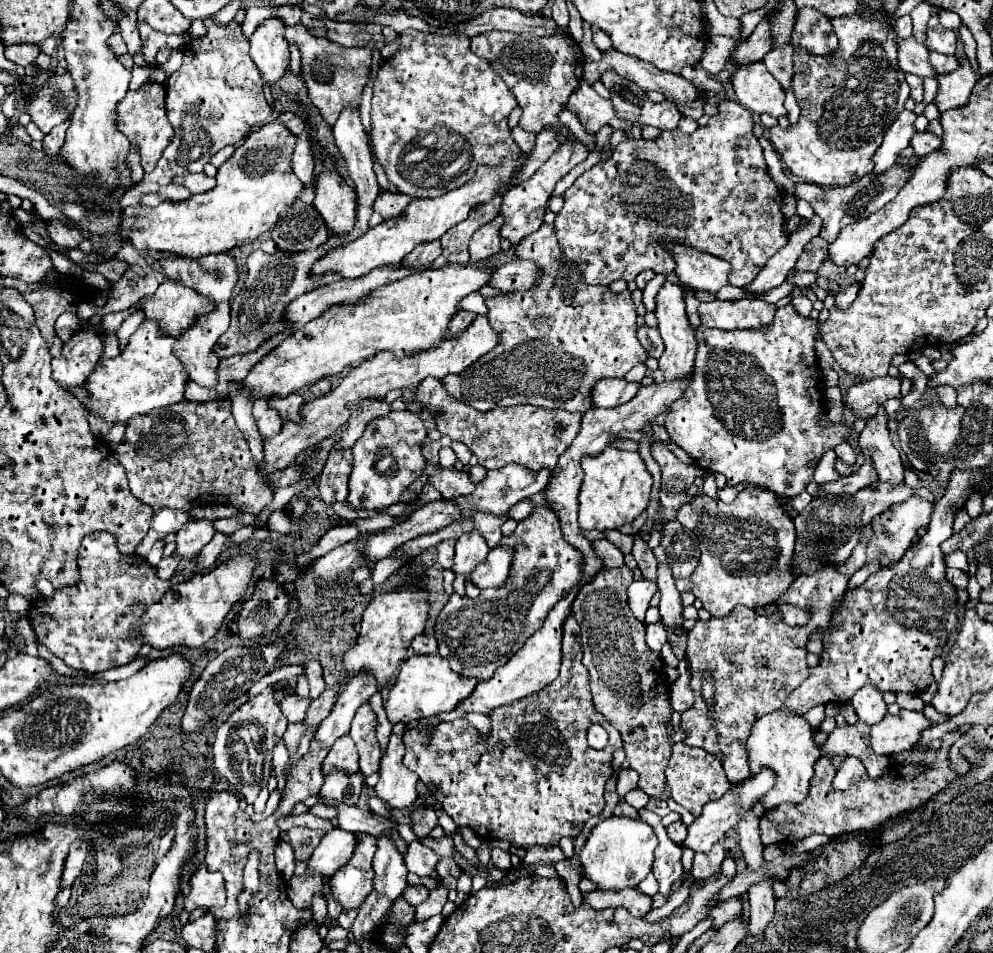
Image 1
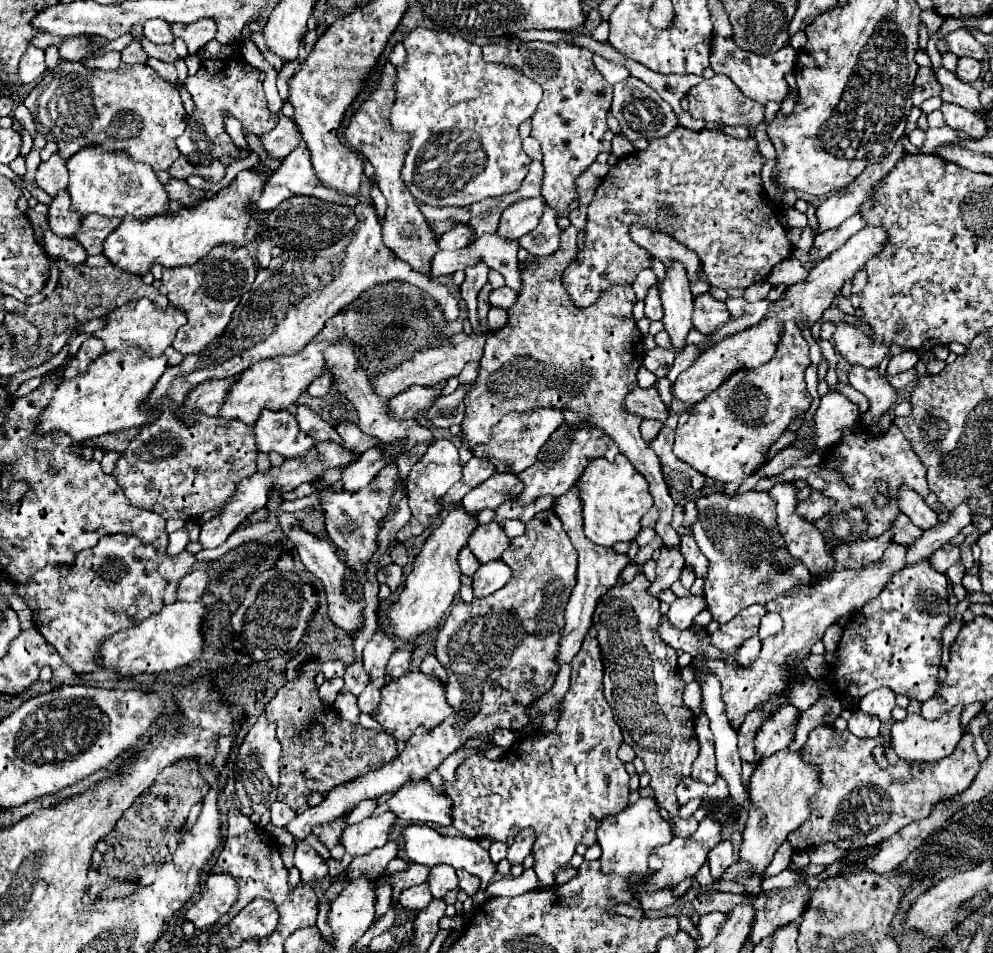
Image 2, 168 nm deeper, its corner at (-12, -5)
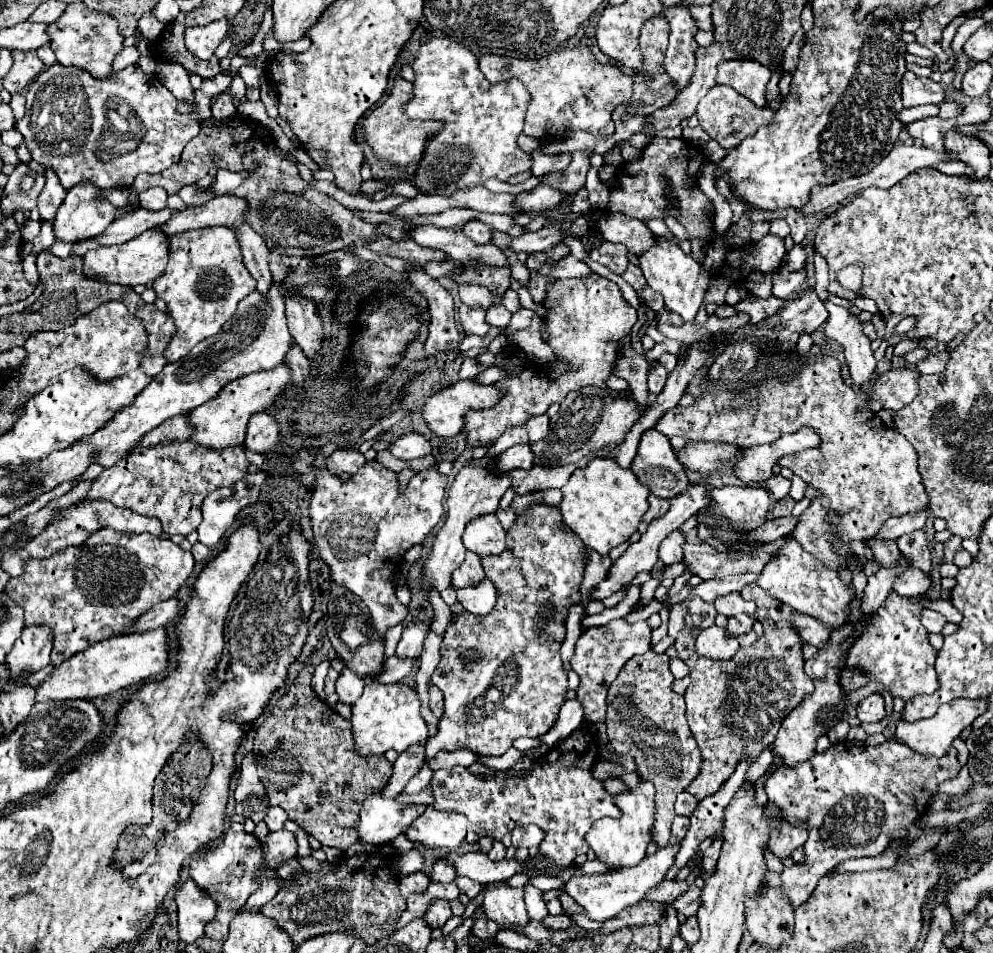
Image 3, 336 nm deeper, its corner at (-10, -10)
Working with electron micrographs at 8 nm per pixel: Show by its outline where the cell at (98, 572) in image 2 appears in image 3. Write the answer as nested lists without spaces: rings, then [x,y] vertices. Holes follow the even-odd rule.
[[[101,529],[95,537],[87,539],[87,545],[55,553],[55,557],[49,557],[47,561],[27,561],[23,577],[11,579],[5,593],[25,611],[25,625],[47,625],[53,629],[51,663],[59,667],[65,659],[87,649],[91,643],[133,629],[141,615],[181,589],[181,585],[189,579],[193,565],[195,561],[191,551],[181,551],[171,539],[159,539],[151,533],[127,535],[113,529]]]

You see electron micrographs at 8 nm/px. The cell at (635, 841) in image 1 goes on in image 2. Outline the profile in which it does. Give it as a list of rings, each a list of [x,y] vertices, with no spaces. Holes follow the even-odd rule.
[[[639,798],[635,804],[629,804],[625,810],[615,814],[615,822],[601,822],[597,828],[597,844],[601,846],[601,868],[603,872],[617,872],[621,876],[631,876],[631,874],[641,874],[649,876],[649,866],[647,860],[651,856],[651,850],[655,846],[671,842],[671,830],[669,824],[661,818],[657,804],[653,798]]]

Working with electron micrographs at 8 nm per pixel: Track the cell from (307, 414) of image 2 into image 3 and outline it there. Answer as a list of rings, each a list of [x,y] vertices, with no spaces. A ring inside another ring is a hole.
[[[337,449],[335,453],[331,453],[325,459],[327,469],[331,469],[331,473],[341,475],[341,473],[351,473],[355,475],[363,465],[365,465],[365,457],[359,451],[347,451],[347,449]]]

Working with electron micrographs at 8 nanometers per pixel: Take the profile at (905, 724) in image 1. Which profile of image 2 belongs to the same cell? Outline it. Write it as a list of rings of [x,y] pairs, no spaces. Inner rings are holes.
[[[957,704],[957,708],[945,712],[945,716],[941,716],[937,720],[923,720],[919,714],[907,714],[905,720],[895,722],[893,728],[891,728],[893,750],[897,752],[899,758],[909,760],[909,762],[935,762],[935,760],[943,760],[945,756],[949,756],[949,752],[953,752],[955,744],[963,736],[963,730],[959,726],[961,710],[963,710],[963,706]]]

